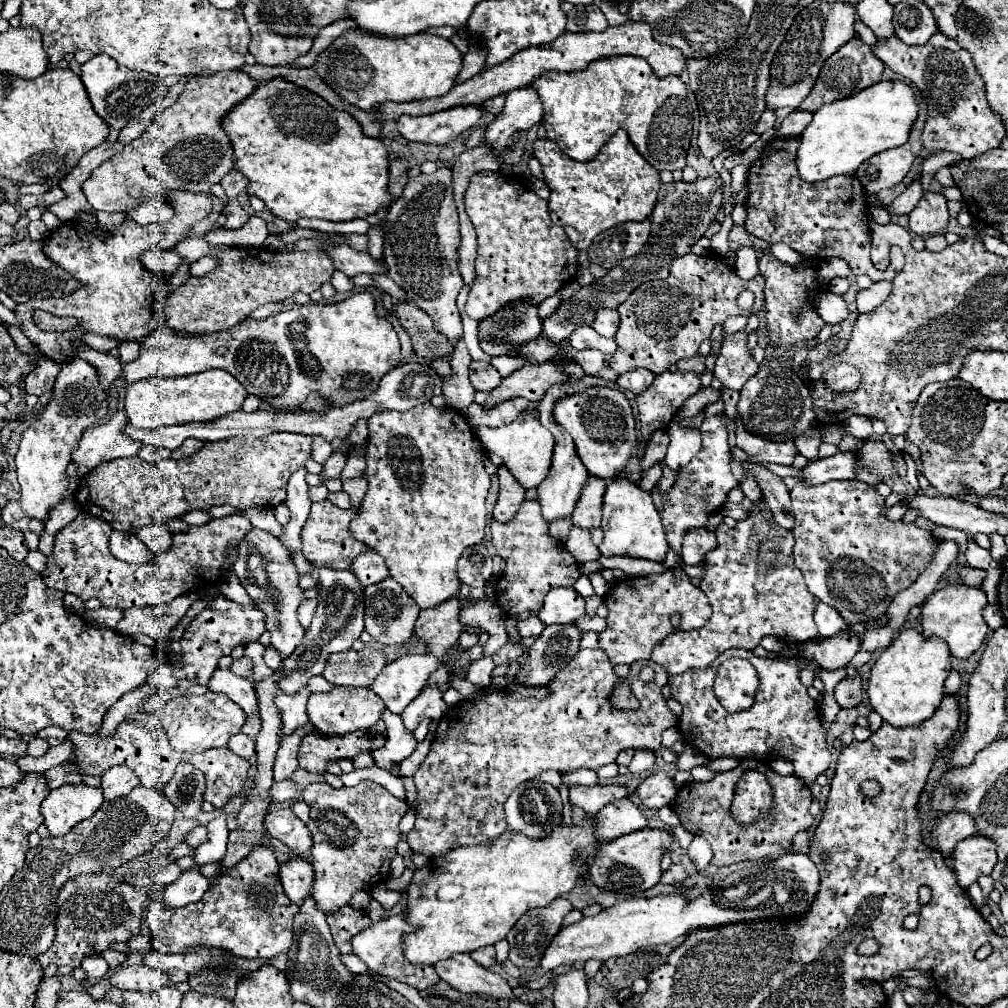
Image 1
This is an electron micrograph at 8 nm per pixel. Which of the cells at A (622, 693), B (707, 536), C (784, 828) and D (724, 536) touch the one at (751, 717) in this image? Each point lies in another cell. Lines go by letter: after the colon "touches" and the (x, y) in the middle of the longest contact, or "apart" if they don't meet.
A: apart
B: apart
C: touches (801, 779)
D: touches (712, 660)

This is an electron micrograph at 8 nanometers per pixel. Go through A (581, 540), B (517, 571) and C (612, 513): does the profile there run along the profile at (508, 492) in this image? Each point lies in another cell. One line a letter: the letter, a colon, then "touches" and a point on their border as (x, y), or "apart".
A: apart
B: touches (512, 518)
C: apart

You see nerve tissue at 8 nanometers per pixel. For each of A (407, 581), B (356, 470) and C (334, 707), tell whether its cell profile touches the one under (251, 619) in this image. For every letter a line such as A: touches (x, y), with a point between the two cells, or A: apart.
A: apart
B: apart
C: apart

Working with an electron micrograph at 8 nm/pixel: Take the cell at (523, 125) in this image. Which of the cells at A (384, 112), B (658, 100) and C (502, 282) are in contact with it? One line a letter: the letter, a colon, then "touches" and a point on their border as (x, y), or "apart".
A: touches (517, 89)
B: touches (541, 100)
C: touches (503, 175)

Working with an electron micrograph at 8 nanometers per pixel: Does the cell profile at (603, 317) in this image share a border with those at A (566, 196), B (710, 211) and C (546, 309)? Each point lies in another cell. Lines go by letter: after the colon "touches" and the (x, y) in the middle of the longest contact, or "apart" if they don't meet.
A: apart
B: touches (598, 308)
C: apart

